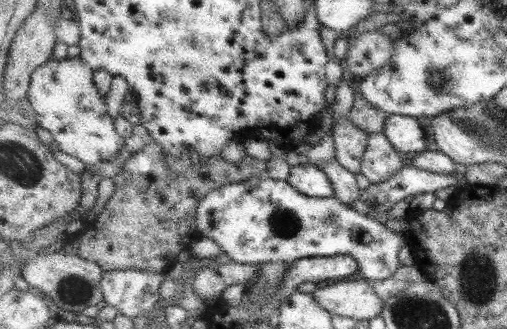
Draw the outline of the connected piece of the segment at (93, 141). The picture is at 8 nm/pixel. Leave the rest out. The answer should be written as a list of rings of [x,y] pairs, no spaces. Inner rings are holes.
[[[81,56],[66,60],[54,58],[34,73],[29,93],[40,126],[53,135],[63,154],[75,156],[86,165],[112,162],[127,146],[127,138],[120,136],[116,120],[108,112],[106,97],[95,80],[95,71]]]

